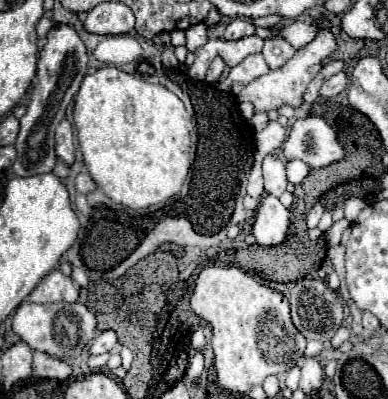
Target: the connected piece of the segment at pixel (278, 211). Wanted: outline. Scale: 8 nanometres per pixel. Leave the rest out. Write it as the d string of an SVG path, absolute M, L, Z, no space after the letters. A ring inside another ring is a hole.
M265 195L253 223L253 235L257 237L257 243L265 247L279 245L287 237L287 231L289 209L285 209L277 197Z

